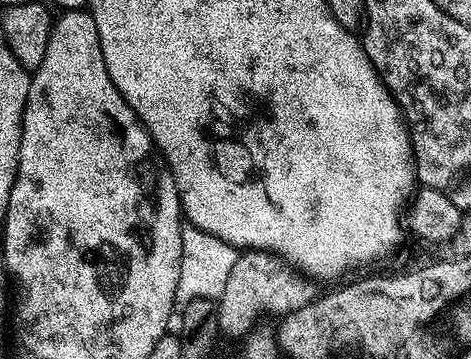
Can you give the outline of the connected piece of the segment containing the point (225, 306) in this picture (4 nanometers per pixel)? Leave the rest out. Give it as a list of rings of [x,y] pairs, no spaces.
[[[246,250],[239,253],[222,297],[217,299],[219,331],[223,335],[245,336],[259,321],[262,312],[285,316],[304,308],[320,294],[313,281],[315,279],[303,273],[298,266],[270,250]]]

